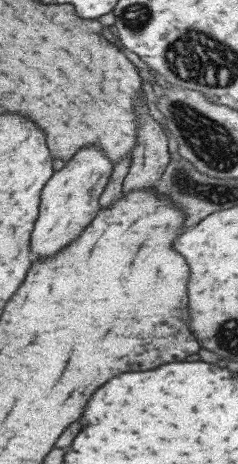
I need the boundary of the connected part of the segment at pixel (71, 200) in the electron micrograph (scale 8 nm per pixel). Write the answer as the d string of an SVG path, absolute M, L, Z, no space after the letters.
M90 145L80 149L64 169L56 171L48 185L42 189L42 201L40 201L40 217L36 219L36 227L32 233L32 251L42 257L50 257L50 253L56 253L64 249L74 237L82 233L82 229L96 217L100 205L98 199L110 179L112 173L112 161L106 157L104 151Z

